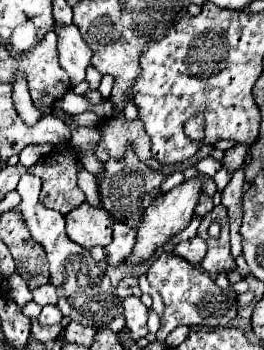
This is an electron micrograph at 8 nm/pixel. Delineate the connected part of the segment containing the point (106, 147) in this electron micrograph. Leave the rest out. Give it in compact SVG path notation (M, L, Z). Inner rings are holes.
M109 119L109 121L101 121L97 125L97 129L101 131L101 145L95 151L97 159L101 159L101 161L111 159L111 157L121 159L131 145L133 151L137 153L137 157L151 169L157 169L157 171L173 171L175 169L173 165L163 165L153 157L151 139L149 139L141 119L135 119L135 121Z

